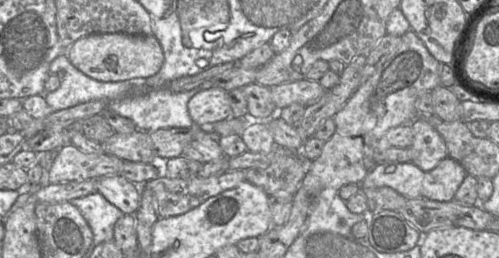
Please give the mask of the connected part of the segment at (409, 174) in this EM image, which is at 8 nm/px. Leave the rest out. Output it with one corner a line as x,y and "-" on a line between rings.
448,156
430,171
423,171
412,162
381,162
365,176
360,186
362,189
386,186
394,189
406,199
427,198
448,202
454,199
455,193
466,175
464,167

